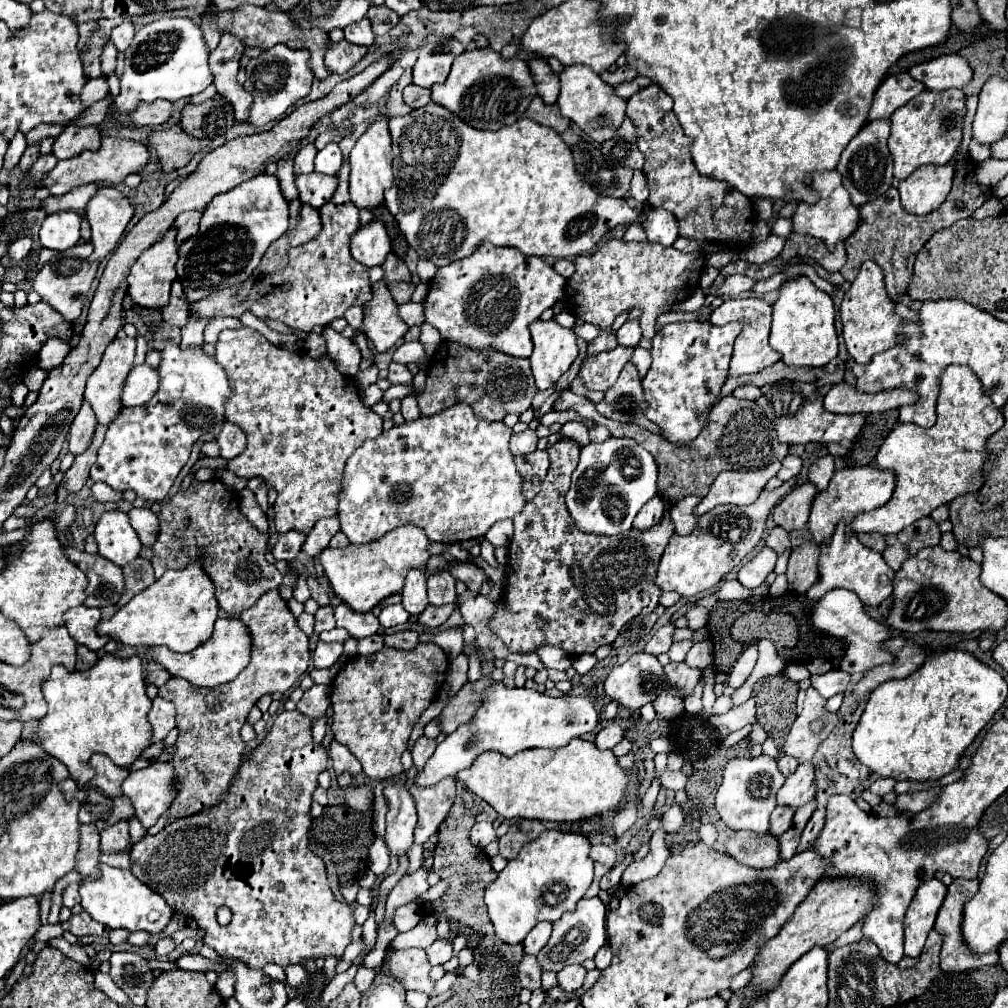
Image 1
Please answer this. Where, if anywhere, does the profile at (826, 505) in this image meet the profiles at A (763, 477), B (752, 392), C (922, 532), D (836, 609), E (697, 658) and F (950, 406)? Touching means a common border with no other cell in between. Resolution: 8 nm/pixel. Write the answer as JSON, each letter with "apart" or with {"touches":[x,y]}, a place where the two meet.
{"A":"apart","B":"apart","C":"apart","D":"apart","E":"apart","F":{"touches":[882,504]}}

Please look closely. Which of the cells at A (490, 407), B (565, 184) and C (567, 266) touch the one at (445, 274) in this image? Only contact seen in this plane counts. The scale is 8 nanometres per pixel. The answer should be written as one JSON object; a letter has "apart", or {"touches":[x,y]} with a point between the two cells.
{"A":{"touches":[485,349]},"B":{"touches":[494,245]},"C":{"touches":[557,273]}}

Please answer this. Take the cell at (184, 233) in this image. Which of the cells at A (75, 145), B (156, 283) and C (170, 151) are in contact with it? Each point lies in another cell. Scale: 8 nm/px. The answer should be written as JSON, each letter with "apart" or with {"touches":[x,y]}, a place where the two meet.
{"A":"apart","B":{"touches":[175,235]},"C":"apart"}

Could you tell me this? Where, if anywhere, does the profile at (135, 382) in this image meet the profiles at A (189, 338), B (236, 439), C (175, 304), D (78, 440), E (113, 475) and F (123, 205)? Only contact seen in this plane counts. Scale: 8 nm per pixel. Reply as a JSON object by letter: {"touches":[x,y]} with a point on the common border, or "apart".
{"A":"apart","B":"apart","C":"apart","D":"apart","E":{"touches":[151,397]},"F":"apart"}

